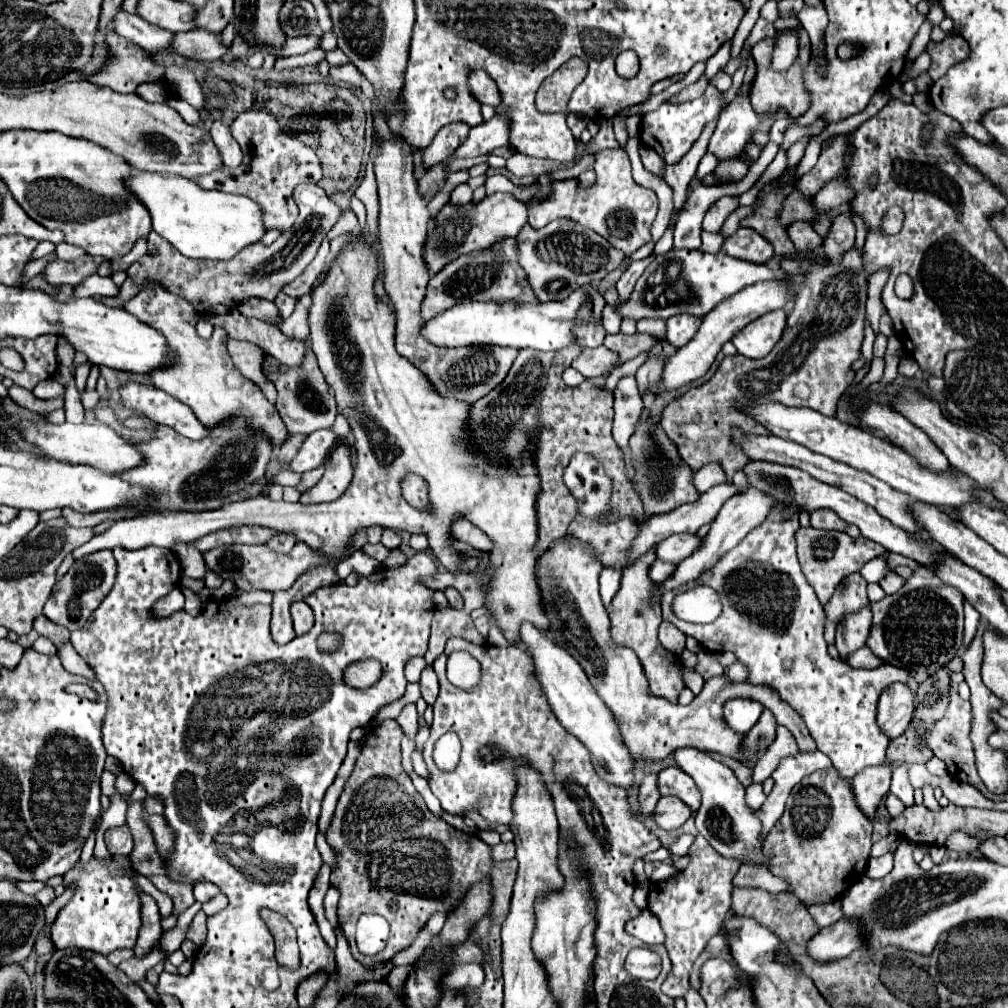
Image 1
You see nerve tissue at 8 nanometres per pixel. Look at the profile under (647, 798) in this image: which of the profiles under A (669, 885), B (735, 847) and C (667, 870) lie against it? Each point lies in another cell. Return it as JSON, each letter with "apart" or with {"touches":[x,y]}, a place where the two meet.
{"A":"apart","B":"apart","C":"apart"}

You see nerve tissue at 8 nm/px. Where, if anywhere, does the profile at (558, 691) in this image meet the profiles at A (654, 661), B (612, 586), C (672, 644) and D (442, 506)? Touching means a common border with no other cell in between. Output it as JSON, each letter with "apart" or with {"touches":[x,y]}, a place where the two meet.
{"A":"apart","B":"apart","C":"apart","D":{"touches":[531,623]}}

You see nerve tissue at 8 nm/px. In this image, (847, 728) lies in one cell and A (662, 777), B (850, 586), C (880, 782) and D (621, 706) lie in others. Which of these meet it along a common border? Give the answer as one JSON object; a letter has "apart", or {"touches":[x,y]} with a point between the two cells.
{"A":"apart","B":{"touches":[824,627]},"C":{"touches":[866,768]},"D":{"touches":[788,706]}}

